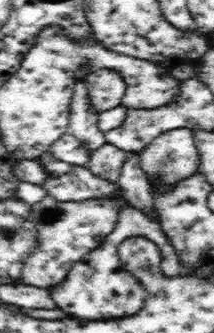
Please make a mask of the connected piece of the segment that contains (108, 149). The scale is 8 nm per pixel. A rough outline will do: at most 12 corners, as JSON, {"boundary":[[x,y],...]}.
{"boundary":[[105,143],[83,166],[116,182],[127,152]]}

